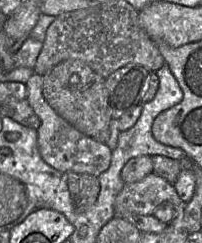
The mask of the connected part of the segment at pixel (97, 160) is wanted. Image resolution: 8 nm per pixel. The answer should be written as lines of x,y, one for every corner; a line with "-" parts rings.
34,73
25,83
28,101
40,119
37,129
38,148
43,160
54,169
76,174
90,174
98,177
110,165
112,150
105,144
96,141
77,130
63,119
45,100
43,96
43,78

